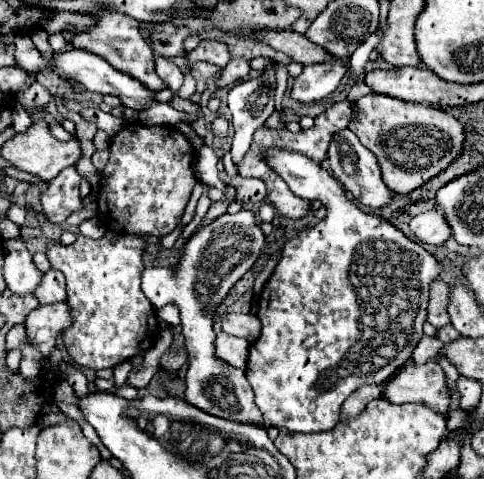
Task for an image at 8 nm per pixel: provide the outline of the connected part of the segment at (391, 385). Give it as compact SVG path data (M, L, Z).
M428 360L422 366L408 362L386 382L382 398L390 400L392 404L424 402L442 414L446 414L450 402L446 376L436 360Z

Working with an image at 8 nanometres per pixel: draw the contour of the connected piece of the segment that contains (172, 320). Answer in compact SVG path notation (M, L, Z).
M166 304L164 308L158 310L158 316L160 316L164 322L172 324L172 326L178 326L178 324L180 324L180 312L178 312L178 306L176 306L176 304Z

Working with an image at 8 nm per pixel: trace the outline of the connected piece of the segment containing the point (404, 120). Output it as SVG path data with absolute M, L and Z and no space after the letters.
M368 94L352 104L352 120L348 124L358 140L378 158L384 184L400 196L424 186L430 178L446 170L462 152L464 126L436 106L416 102L400 102L384 94Z

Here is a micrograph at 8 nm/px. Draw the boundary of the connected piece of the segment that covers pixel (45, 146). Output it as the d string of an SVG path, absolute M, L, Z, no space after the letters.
M34 120L34 126L28 128L24 134L16 134L2 146L2 156L18 170L24 170L28 174L38 176L44 182L50 182L60 170L68 166L76 166L82 150L80 150L80 140L70 140L70 142L60 142L50 136L48 124L44 120Z

